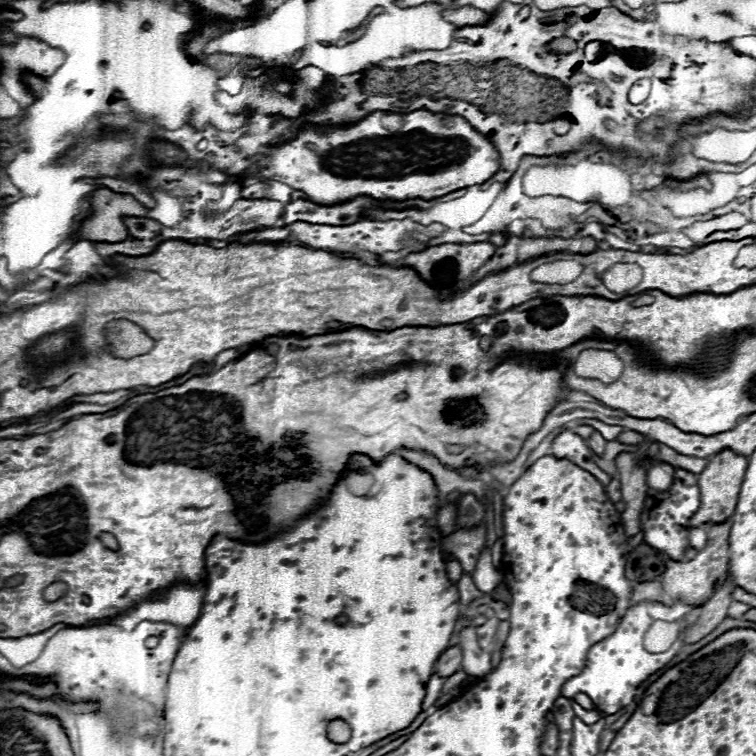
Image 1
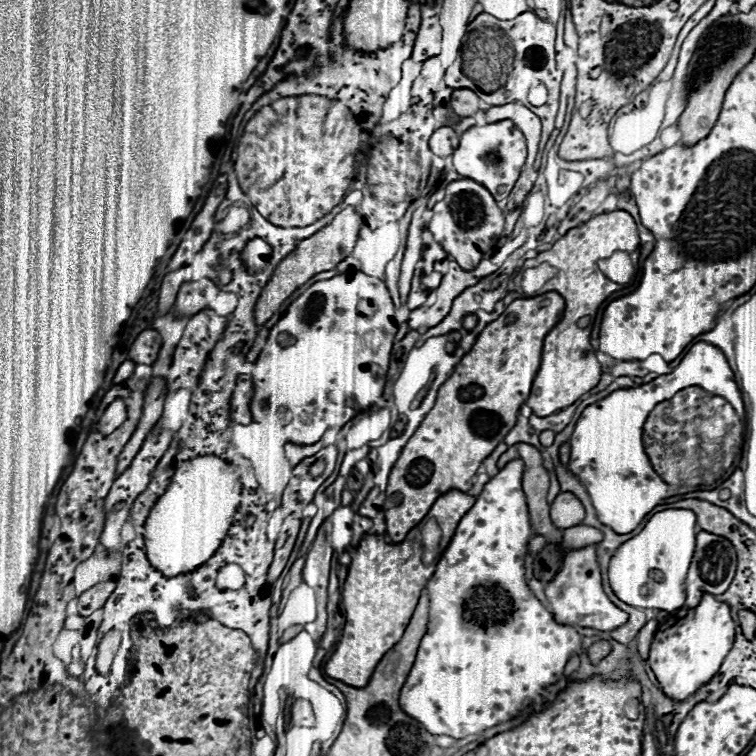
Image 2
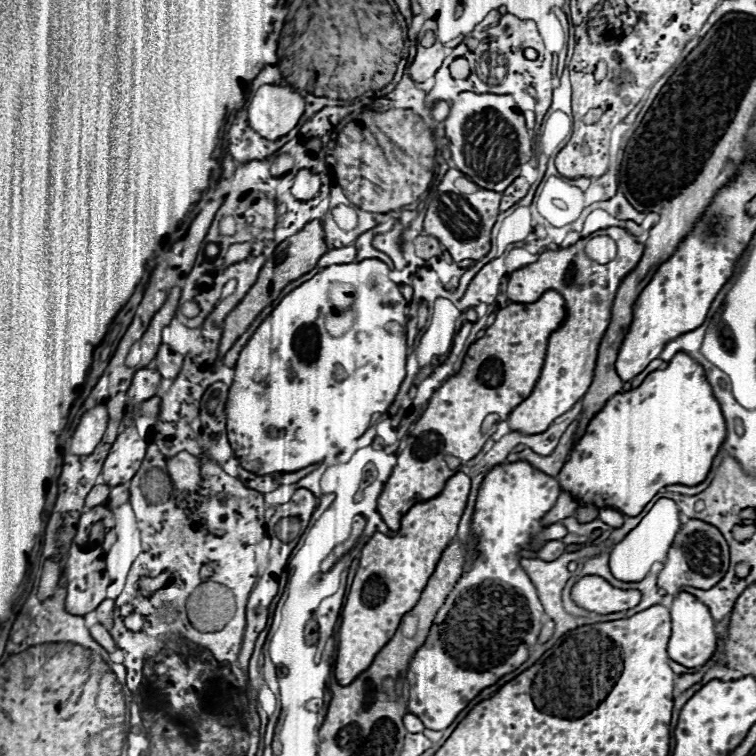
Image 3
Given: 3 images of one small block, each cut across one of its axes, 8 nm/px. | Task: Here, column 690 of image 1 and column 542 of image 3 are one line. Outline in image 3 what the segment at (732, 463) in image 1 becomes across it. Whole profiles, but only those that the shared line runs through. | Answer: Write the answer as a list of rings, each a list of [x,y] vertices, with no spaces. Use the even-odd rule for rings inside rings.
[[[560,492],[558,500],[556,500],[556,504],[552,506],[552,510],[548,512],[548,516],[544,516],[544,520],[540,520],[540,522],[542,522],[544,526],[550,526],[550,524],[554,524],[554,522],[560,522],[560,520],[572,516],[574,510],[576,510],[576,506],[578,506],[578,502],[574,500],[574,496],[572,496],[570,492]]]

